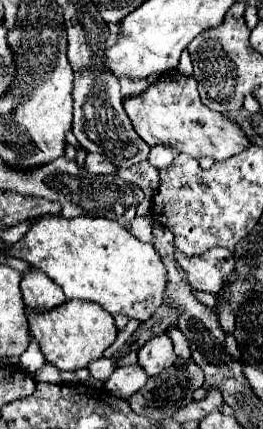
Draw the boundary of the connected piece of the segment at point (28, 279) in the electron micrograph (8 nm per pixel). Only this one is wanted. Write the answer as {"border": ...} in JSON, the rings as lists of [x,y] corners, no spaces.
{"border":[[[37,269],[23,275],[21,289],[23,289],[25,307],[31,313],[45,313],[67,301],[61,287],[57,287],[57,283],[53,283],[45,273]]]}

